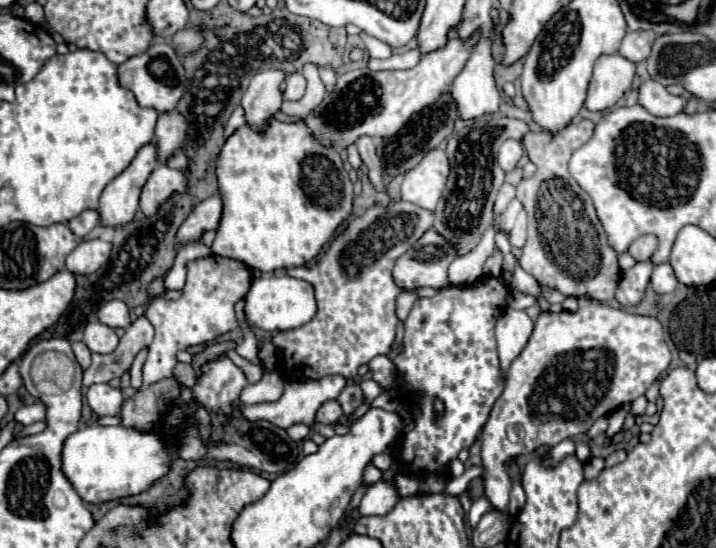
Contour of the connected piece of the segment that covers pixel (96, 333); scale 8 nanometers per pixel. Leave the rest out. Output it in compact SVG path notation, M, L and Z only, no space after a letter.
M90 322L84 328L84 344L90 348L90 352L110 354L118 346L118 334L102 322Z

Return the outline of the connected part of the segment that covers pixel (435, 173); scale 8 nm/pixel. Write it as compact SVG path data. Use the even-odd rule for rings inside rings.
M442 148L430 150L422 162L406 172L402 180L402 200L434 210L450 174L450 162Z

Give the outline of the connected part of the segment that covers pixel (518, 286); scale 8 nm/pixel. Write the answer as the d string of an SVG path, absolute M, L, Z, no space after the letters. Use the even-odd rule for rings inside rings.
M518 264L513 272L513 280L511 283L512 291L530 294L533 297L541 298L540 287L536 279L526 273Z

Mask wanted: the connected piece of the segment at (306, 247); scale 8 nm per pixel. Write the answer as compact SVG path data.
M270 118L264 130L252 130L248 124L230 134L216 158L218 192L224 202L220 226L212 252L244 262L248 268L274 272L276 268L294 268L312 260L326 242L332 240L338 224L352 210L352 182L344 170L342 158L334 146L324 146L302 122L280 122Z

